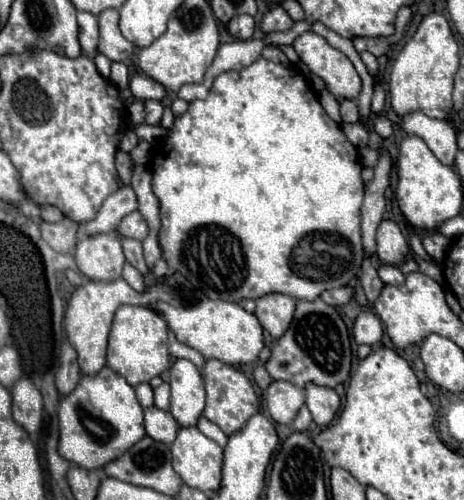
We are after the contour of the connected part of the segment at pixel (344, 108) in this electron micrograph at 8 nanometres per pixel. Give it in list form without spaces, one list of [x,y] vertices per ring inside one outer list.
[[[341,99],[341,119],[343,119],[343,123],[357,123],[359,111],[357,111],[357,103],[355,101]]]

